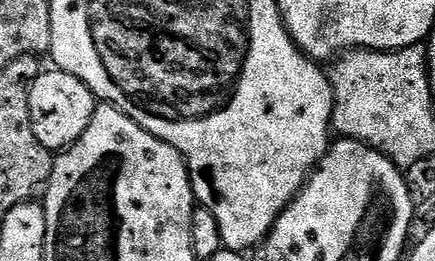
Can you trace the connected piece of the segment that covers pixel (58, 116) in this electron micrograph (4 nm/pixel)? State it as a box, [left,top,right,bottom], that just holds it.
[30,69,98,153]

